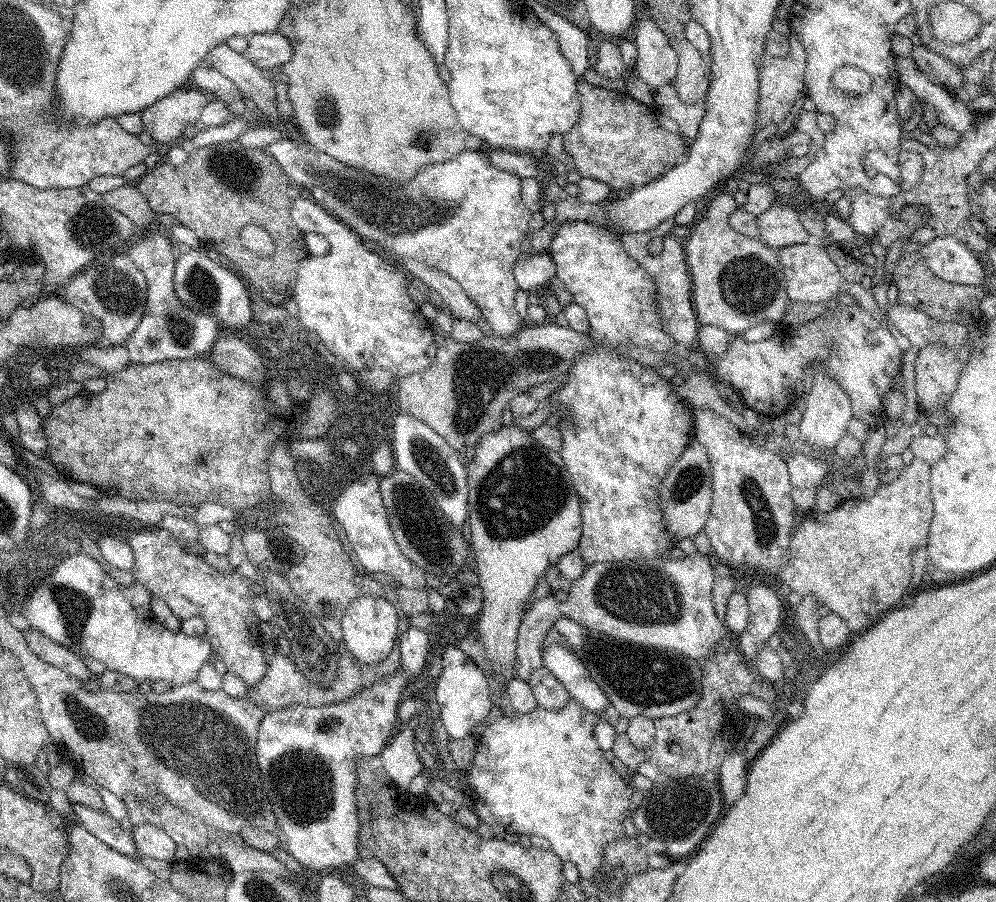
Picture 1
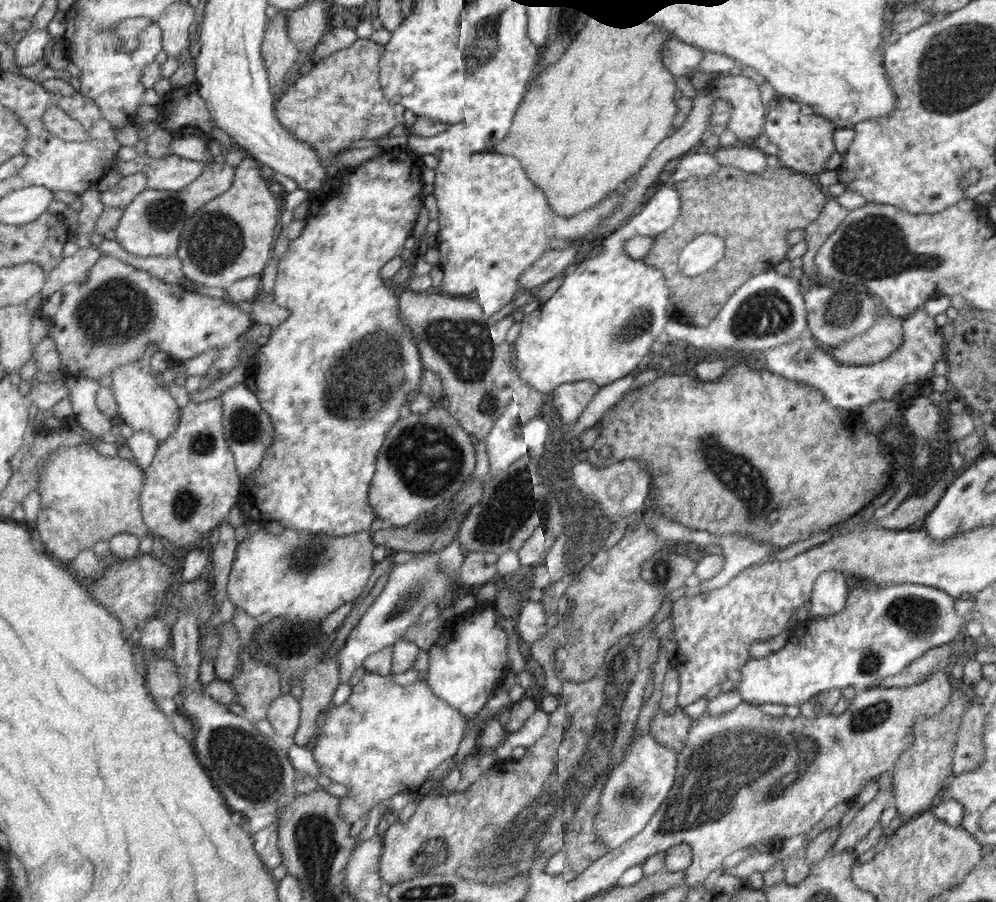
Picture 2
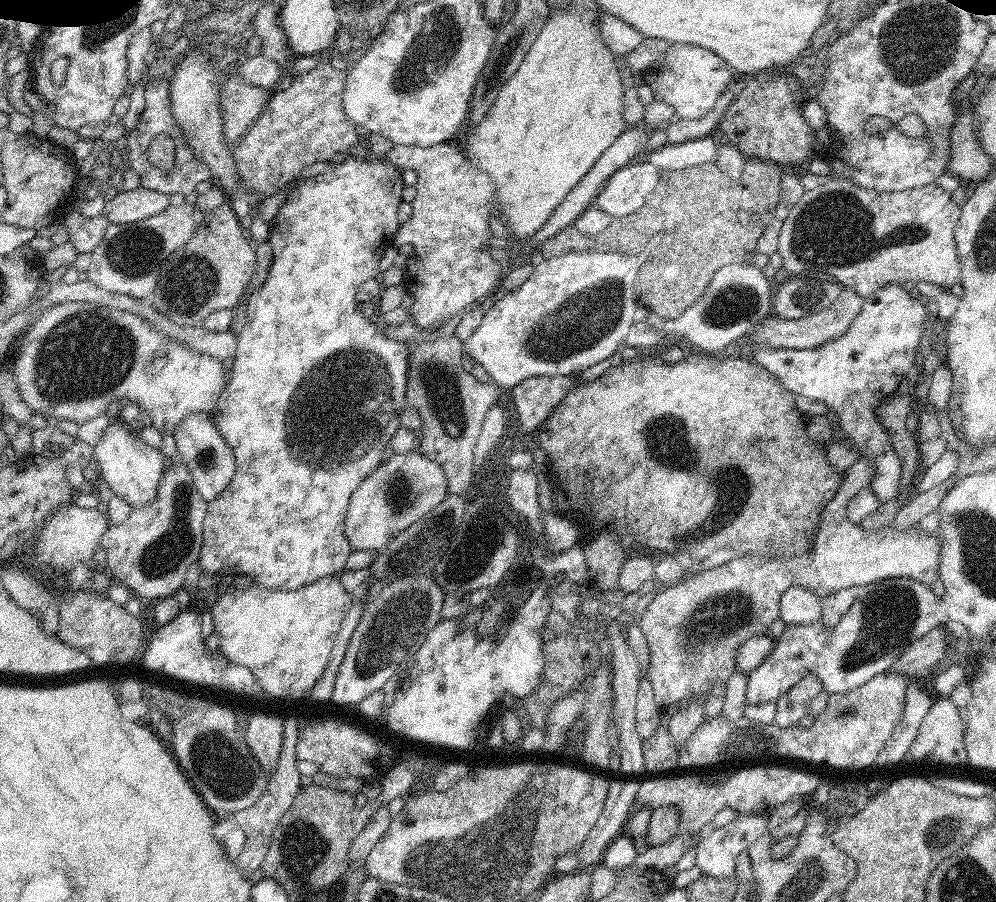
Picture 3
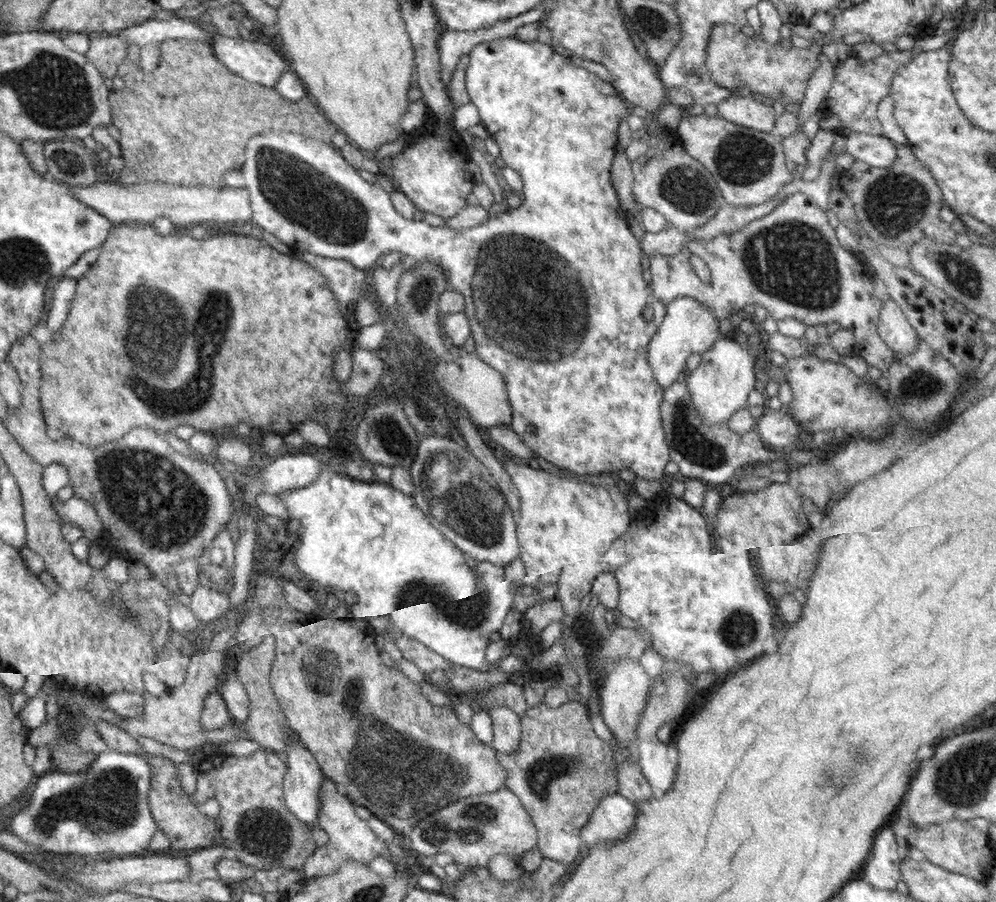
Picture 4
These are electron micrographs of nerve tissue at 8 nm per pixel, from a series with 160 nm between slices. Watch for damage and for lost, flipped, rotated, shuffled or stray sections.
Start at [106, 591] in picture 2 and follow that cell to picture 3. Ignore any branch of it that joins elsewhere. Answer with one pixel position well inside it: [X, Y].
[86, 620]

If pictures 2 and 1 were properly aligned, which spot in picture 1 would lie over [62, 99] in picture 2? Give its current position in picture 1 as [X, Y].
[901, 152]

